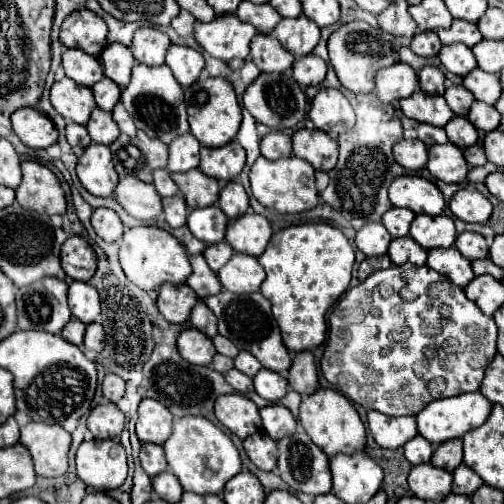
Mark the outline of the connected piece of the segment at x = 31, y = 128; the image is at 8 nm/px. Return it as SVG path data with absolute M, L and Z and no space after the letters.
M31 107L17 109L11 115L11 123L13 123L13 131L27 147L47 149L49 145L57 143L57 129L53 121L37 109Z

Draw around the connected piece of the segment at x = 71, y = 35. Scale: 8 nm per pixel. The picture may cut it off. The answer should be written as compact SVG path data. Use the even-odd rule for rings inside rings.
M73 11L65 17L59 33L59 41L65 47L75 47L87 51L89 55L99 55L105 47L107 25L105 21L93 11Z

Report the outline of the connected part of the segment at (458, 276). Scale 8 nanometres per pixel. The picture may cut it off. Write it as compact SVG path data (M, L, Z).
M455 247L429 251L427 265L437 273L445 275L457 287L467 287L469 281L475 277L471 271L471 261L465 259Z

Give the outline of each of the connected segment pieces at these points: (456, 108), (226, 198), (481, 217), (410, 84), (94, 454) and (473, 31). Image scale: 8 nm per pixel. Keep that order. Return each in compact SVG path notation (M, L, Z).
M451 85L451 87L445 91L443 97L445 97L447 105L453 109L453 113L455 113L455 115L461 115L461 117L465 117L465 115L469 113L469 109L471 109L471 105L473 105L473 101L475 101L473 93L467 91L463 85Z
M239 181L225 183L225 187L219 193L219 207L229 219L247 213L249 199L247 199L247 193Z
M461 189L461 191L457 191L451 197L449 209L461 221L467 221L467 223L485 223L489 219L489 215L491 215L493 205L479 191Z
M405 63L385 67L375 75L375 93L377 99L383 103L397 103L399 99L411 97L417 89L419 89L417 73Z
M83 441L75 455L79 479L97 489L113 491L119 489L127 477L127 457L119 441Z
M453 19L453 25L449 29L439 29L439 39L443 45L447 43L465 43L467 47L473 47L483 37L477 29L477 25L465 21L465 19Z

